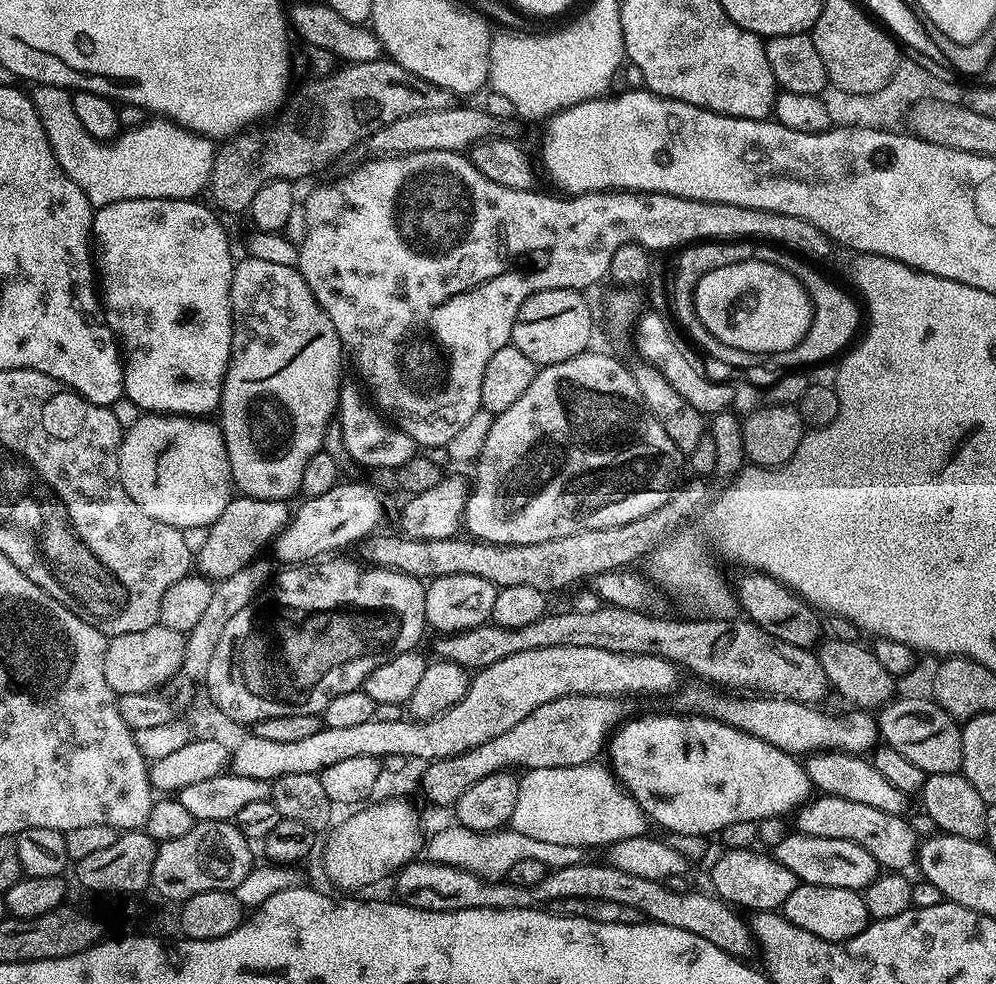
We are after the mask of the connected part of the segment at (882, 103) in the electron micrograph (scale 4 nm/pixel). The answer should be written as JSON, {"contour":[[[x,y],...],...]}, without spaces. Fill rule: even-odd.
{"contour":[[[908,56],[903,57],[895,68],[890,82],[874,94],[856,95],[831,86],[825,88],[820,97],[832,124],[841,128],[893,131],[899,127],[898,120],[899,118],[901,120],[904,111],[918,101],[934,100],[945,101],[947,104],[959,104],[963,103],[964,98],[970,98],[972,94],[976,94],[976,86],[962,88],[958,83],[934,74],[936,72],[925,63],[914,60]]]}

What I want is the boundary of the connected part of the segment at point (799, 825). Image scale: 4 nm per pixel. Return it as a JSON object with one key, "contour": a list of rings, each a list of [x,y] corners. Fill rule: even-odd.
{"contour":[[[820,794],[795,815],[795,820],[795,831],[818,838],[842,838],[846,842],[862,846],[862,850],[874,854],[881,869],[908,870],[911,864],[913,867],[917,863],[918,838],[911,823],[904,816],[885,814],[882,810],[874,810],[874,806],[864,805],[863,802],[850,802],[846,798]]]}

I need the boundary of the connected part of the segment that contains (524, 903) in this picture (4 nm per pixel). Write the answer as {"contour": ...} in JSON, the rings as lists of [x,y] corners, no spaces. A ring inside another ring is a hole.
{"contour":[[[431,862],[420,863],[410,863],[394,876],[397,886],[408,895],[405,896],[407,903],[414,908],[431,912],[457,912],[471,908],[534,908],[537,905],[551,905],[553,900],[590,898],[602,902],[619,902],[622,906],[634,906],[634,910],[638,910],[645,921],[698,934],[698,938],[706,938],[706,942],[718,946],[718,950],[726,950],[726,954],[737,958],[747,957],[747,952],[751,948],[753,951],[754,948],[749,925],[738,916],[740,914],[733,905],[724,903],[719,896],[696,890],[678,894],[670,890],[667,883],[625,874],[622,870],[610,867],[606,862],[568,864],[565,868],[553,867],[536,888],[523,888],[507,882],[487,882],[461,868]]]}

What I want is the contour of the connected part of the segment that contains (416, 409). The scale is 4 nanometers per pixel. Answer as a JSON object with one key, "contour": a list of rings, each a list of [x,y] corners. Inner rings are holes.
{"contour":[[[426,150],[425,152],[401,152],[399,154],[380,154],[376,160],[368,160],[365,164],[360,164],[357,168],[349,170],[345,176],[340,176],[337,180],[332,180],[329,184],[324,184],[321,188],[316,188],[308,196],[308,201],[303,201],[303,207],[306,216],[306,236],[298,247],[300,250],[300,258],[298,267],[304,281],[310,286],[310,290],[314,294],[314,298],[322,306],[322,310],[326,310],[326,314],[330,318],[330,322],[334,322],[334,330],[338,330],[338,338],[342,345],[343,351],[352,355],[352,360],[356,363],[356,372],[364,379],[363,387],[368,387],[367,395],[374,401],[377,409],[383,410],[390,417],[391,423],[395,427],[400,428],[406,435],[412,439],[421,449],[432,450],[428,448],[443,449],[450,442],[450,438],[454,438],[454,434],[458,434],[458,430],[462,430],[462,426],[466,426],[466,422],[470,422],[470,418],[474,418],[474,414],[480,409],[480,399],[482,398],[482,374],[486,374],[486,362],[490,362],[490,358],[494,358],[494,354],[498,354],[498,350],[502,350],[509,344],[514,330],[514,318],[518,318],[518,310],[522,310],[522,302],[526,302],[526,298],[530,298],[535,292],[542,290],[550,290],[551,288],[574,288],[577,290],[585,290],[591,284],[599,282],[603,276],[607,277],[610,273],[610,258],[614,258],[614,250],[618,250],[618,246],[623,244],[640,244],[643,248],[651,250],[656,254],[664,254],[667,248],[675,248],[680,250],[687,245],[696,243],[697,241],[739,241],[741,238],[751,238],[756,242],[771,242],[773,245],[779,246],[782,249],[791,250],[793,253],[799,254],[804,258],[817,258],[816,256],[824,256],[830,249],[830,241],[826,233],[818,230],[818,226],[814,226],[810,222],[806,222],[806,218],[794,218],[794,214],[778,214],[777,212],[767,212],[766,210],[754,210],[750,206],[730,206],[722,202],[704,202],[702,200],[691,200],[690,198],[682,198],[674,194],[664,194],[662,192],[626,192],[623,190],[613,190],[611,192],[582,192],[579,194],[569,195],[568,200],[559,200],[556,196],[543,196],[537,190],[510,190],[510,186],[498,186],[498,182],[490,182],[490,178],[486,178],[486,174],[482,174],[482,170],[478,170],[478,166],[474,166],[471,159],[464,152],[451,152],[450,150]]]}

